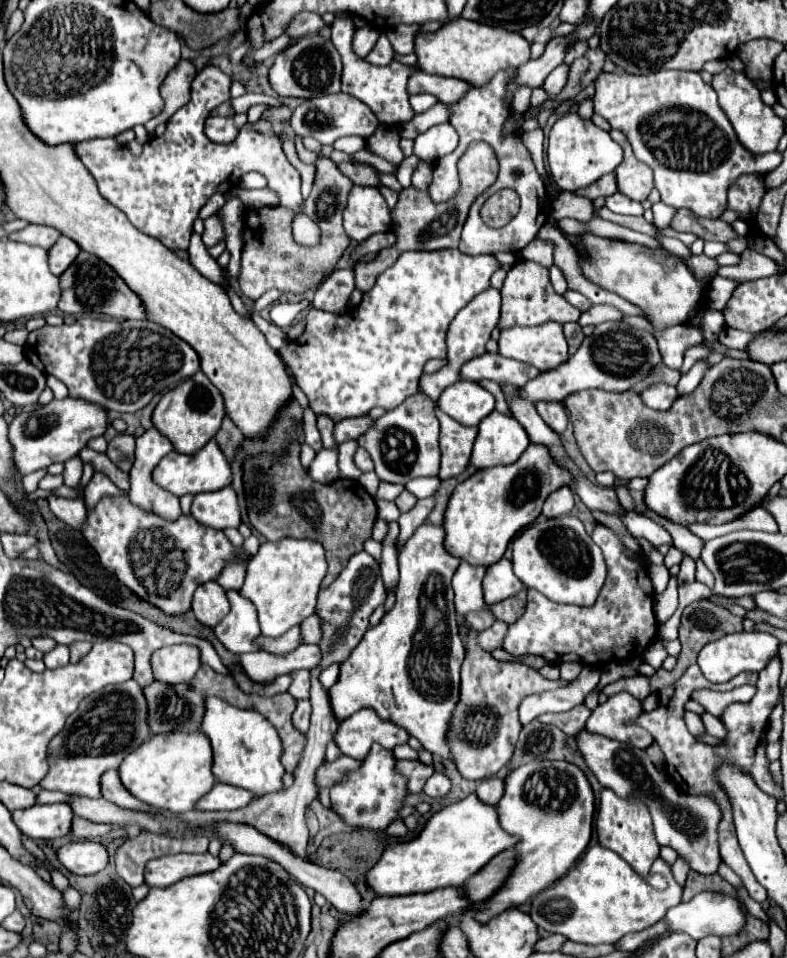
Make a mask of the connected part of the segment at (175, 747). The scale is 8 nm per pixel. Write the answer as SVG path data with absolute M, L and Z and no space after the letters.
M173 731L167 735L153 735L131 755L127 755L119 767L119 775L127 791L131 791L131 795L139 801L175 813L185 813L191 811L195 803L217 783L211 767L213 749L203 731Z

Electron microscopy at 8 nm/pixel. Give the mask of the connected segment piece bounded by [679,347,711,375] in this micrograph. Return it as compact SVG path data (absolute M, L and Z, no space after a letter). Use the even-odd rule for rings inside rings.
M689 347L687 351L685 351L685 363L683 363L683 367L679 369L679 373L683 375L683 373L687 373L691 367L693 367L693 363L695 361L699 361L699 359L703 359L703 357L707 357L711 351L707 351L707 349L695 349L695 347Z

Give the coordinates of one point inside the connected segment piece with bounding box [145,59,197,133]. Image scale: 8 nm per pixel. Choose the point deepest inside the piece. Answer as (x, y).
(176, 89)

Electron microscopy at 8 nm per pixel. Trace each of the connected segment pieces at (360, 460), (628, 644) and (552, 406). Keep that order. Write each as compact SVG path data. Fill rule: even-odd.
M359 447L359 449L357 449L357 453L355 453L355 465L357 465L363 473L373 471L373 461L371 461L369 453L367 453L367 451L363 451L363 447Z
M597 525L593 541L601 547L607 561L605 585L591 607L561 605L549 601L535 589L527 591L525 613L507 629L503 649L515 657L541 655L547 661L561 665L563 661L577 661L583 665L603 665L627 655L641 655L655 639L657 619L653 613L653 585L647 567L623 555L623 541L605 525ZM587 657L587 659L563 659Z
M537 403L537 411L543 417L543 421L555 431L555 433L563 433L567 427L567 413L565 407L561 403Z

